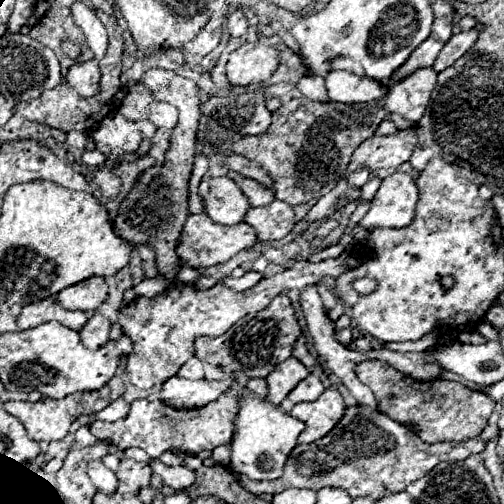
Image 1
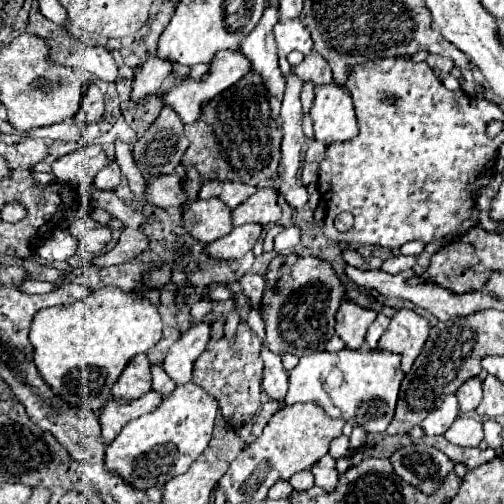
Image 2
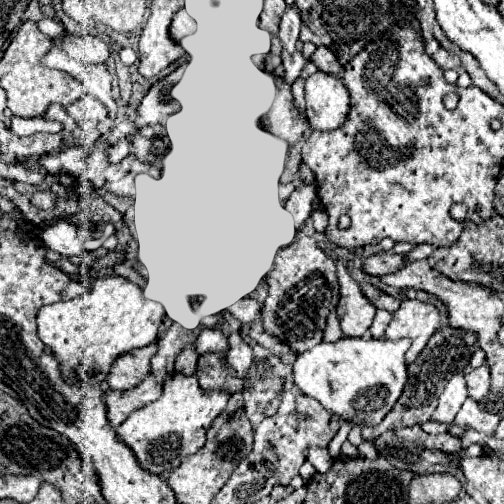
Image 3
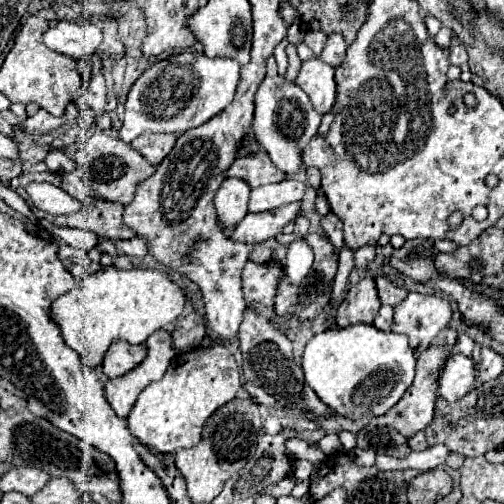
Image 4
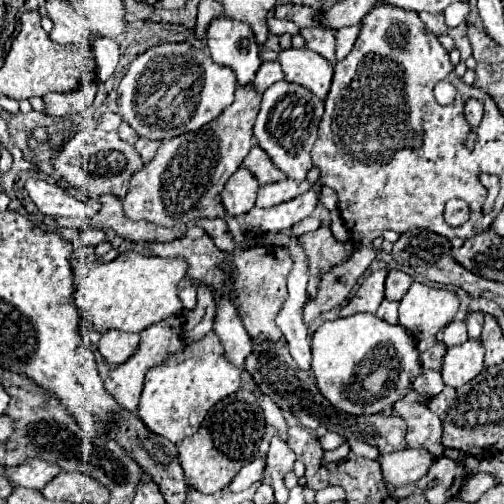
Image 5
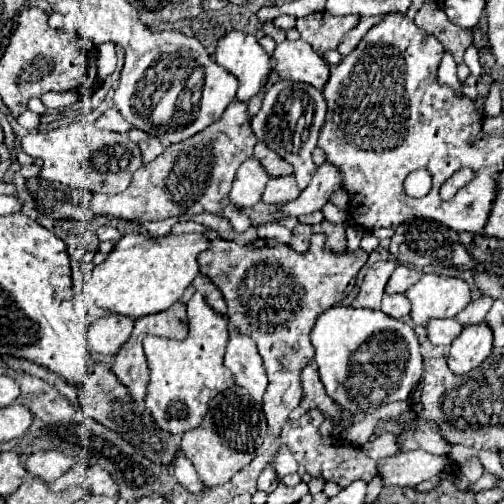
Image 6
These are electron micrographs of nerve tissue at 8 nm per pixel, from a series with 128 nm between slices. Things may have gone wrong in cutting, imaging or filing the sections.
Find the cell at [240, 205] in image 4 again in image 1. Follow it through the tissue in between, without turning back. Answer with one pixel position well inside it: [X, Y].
[226, 204]

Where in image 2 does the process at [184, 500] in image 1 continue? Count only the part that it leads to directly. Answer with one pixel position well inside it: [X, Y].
[325, 473]

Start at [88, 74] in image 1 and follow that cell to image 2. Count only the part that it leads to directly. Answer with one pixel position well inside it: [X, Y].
[11, 213]

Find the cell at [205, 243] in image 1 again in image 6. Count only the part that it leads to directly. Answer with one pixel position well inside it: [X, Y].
[328, 179]

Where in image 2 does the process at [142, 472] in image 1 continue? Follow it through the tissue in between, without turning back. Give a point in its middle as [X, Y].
[370, 502]

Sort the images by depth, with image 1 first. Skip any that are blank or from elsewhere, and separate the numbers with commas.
1, 2, 3, 4, 5, 6

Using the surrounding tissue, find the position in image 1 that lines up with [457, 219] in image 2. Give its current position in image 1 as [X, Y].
[438, 344]

